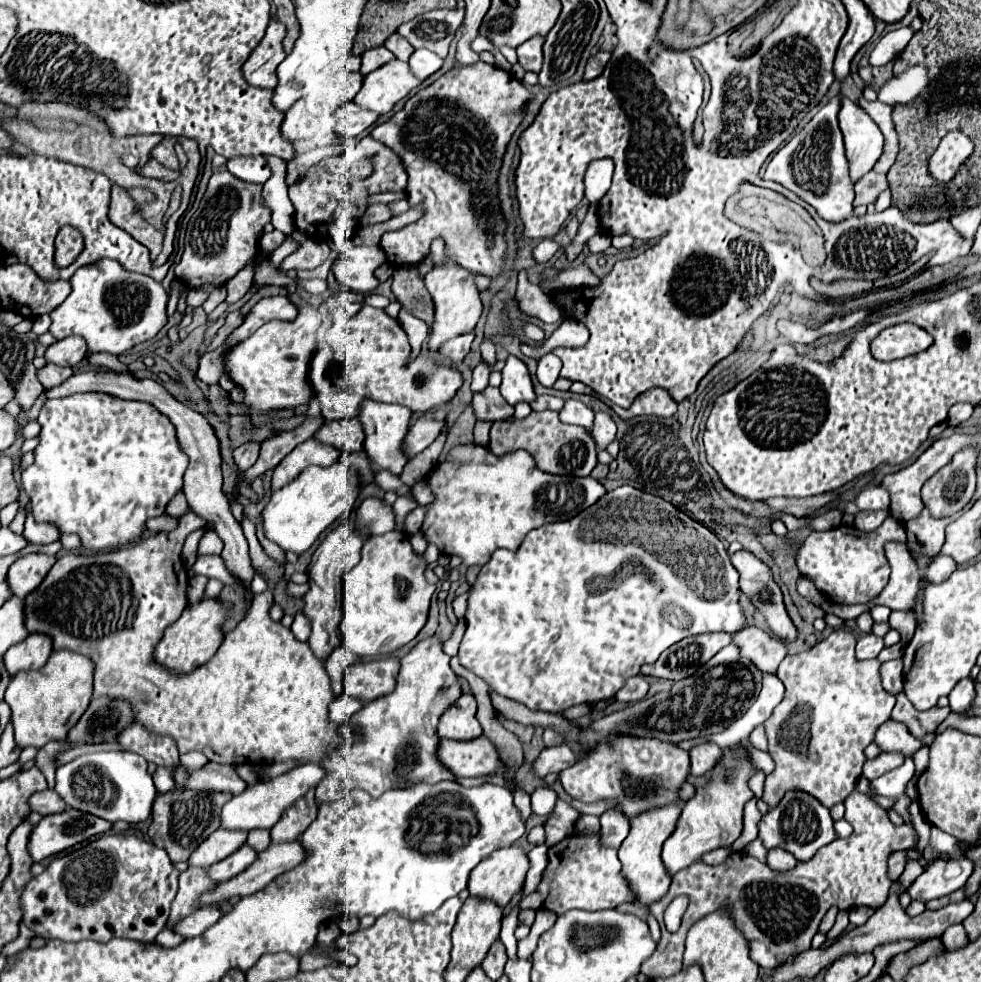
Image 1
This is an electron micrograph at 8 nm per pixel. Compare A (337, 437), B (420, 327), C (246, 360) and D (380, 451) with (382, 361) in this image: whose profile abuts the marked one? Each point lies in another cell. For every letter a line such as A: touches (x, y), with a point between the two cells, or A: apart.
A: touches (340, 418)
B: touches (408, 341)
C: touches (310, 361)
D: touches (383, 402)

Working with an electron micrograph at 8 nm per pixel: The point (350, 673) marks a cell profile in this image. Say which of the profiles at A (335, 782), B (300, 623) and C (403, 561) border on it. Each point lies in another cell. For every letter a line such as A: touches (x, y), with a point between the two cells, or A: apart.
A: touches (393, 689)
B: apart
C: touches (381, 656)

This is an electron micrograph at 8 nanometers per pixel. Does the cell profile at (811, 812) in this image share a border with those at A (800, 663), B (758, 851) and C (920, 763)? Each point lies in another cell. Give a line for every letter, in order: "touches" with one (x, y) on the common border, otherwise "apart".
A: touches (805, 792)
B: touches (762, 843)
C: apart

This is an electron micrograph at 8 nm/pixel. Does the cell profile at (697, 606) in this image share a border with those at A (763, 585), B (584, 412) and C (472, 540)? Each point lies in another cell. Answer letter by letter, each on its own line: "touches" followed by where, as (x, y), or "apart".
A: touches (737, 572)
B: apart
C: touches (540, 526)

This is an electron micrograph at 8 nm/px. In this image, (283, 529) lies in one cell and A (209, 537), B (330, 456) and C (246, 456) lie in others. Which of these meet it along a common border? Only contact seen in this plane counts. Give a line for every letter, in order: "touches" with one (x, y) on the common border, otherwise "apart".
A: apart
B: touches (301, 472)
C: apart

